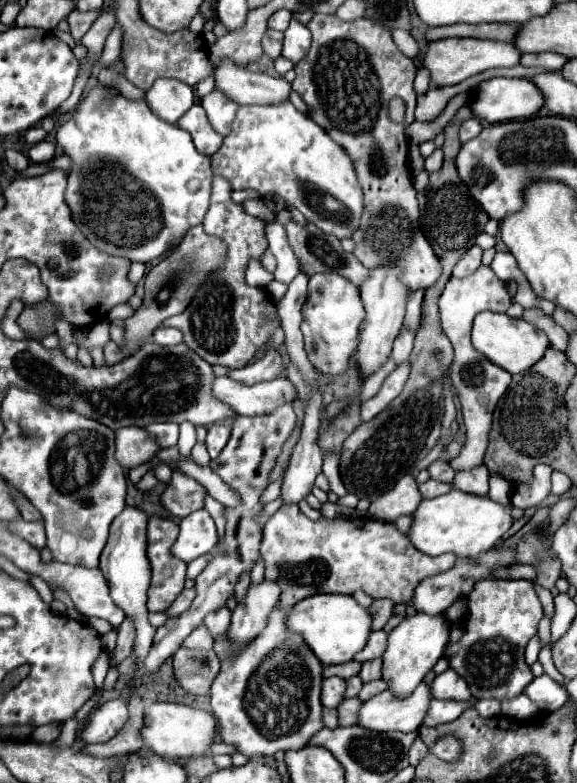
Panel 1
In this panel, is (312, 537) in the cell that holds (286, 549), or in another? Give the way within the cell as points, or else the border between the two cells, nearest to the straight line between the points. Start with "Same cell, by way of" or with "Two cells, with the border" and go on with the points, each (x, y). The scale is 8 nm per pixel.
Same cell, by way of (302, 549)

